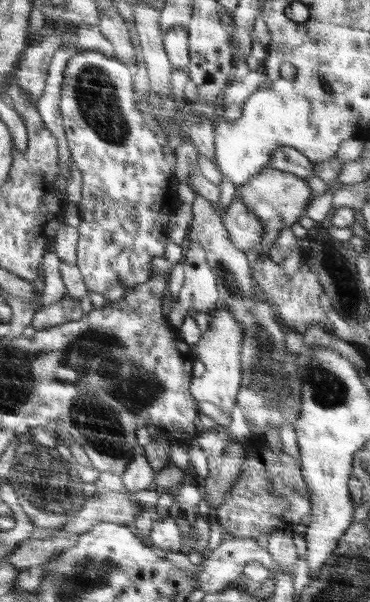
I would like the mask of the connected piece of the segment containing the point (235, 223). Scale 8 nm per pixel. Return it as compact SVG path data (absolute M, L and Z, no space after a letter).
M234 196L229 207L221 215L223 226L229 231L235 247L247 253L260 247L263 225L255 212L245 206L241 196Z

